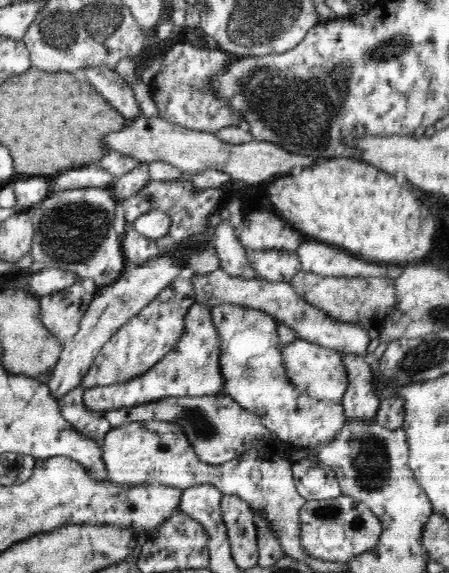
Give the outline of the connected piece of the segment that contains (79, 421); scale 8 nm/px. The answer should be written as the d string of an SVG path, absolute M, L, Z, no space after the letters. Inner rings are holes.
M81 385L70 389L68 394L58 399L61 415L84 437L101 443L107 433L110 433L111 424L105 419L102 412L91 411L83 403Z

